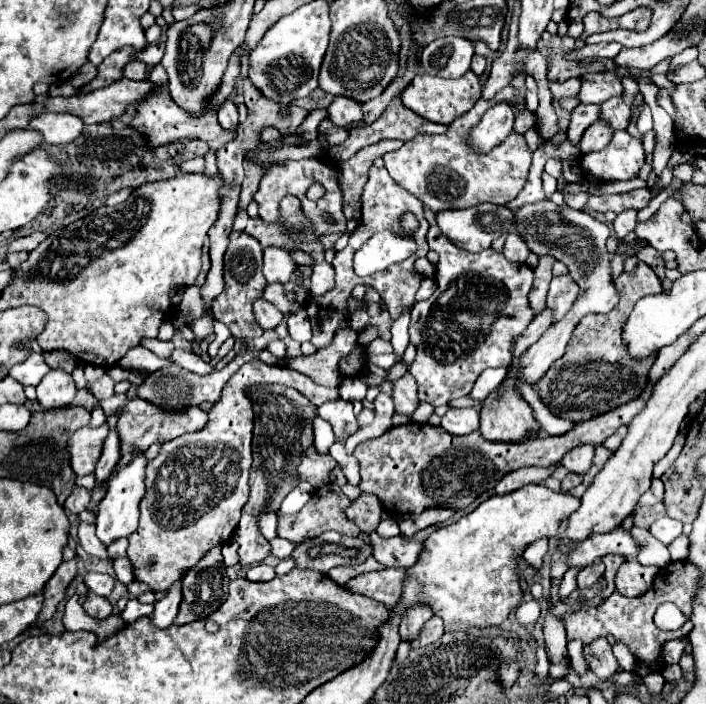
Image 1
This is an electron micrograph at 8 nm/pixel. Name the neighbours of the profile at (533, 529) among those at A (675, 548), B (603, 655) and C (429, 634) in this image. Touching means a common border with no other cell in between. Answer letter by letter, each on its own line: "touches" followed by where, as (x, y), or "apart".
A: apart
B: apart
C: touches (442, 621)

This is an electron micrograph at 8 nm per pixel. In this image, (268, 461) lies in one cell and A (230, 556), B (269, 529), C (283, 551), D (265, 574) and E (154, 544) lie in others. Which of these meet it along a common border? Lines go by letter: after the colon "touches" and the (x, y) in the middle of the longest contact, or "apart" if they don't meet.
A: touches (237, 548)
B: touches (257, 523)
C: touches (270, 546)
D: touches (254, 564)
E: touches (252, 439)

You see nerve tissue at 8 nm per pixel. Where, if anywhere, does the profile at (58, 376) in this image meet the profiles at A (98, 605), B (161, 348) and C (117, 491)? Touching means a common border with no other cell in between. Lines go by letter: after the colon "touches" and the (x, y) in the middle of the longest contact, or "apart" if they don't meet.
A: apart
B: apart
C: apart

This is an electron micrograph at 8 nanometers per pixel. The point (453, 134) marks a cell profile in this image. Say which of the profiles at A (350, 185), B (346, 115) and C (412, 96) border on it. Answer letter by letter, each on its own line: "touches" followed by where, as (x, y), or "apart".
A: touches (393, 150)
B: apart
C: touches (464, 113)

